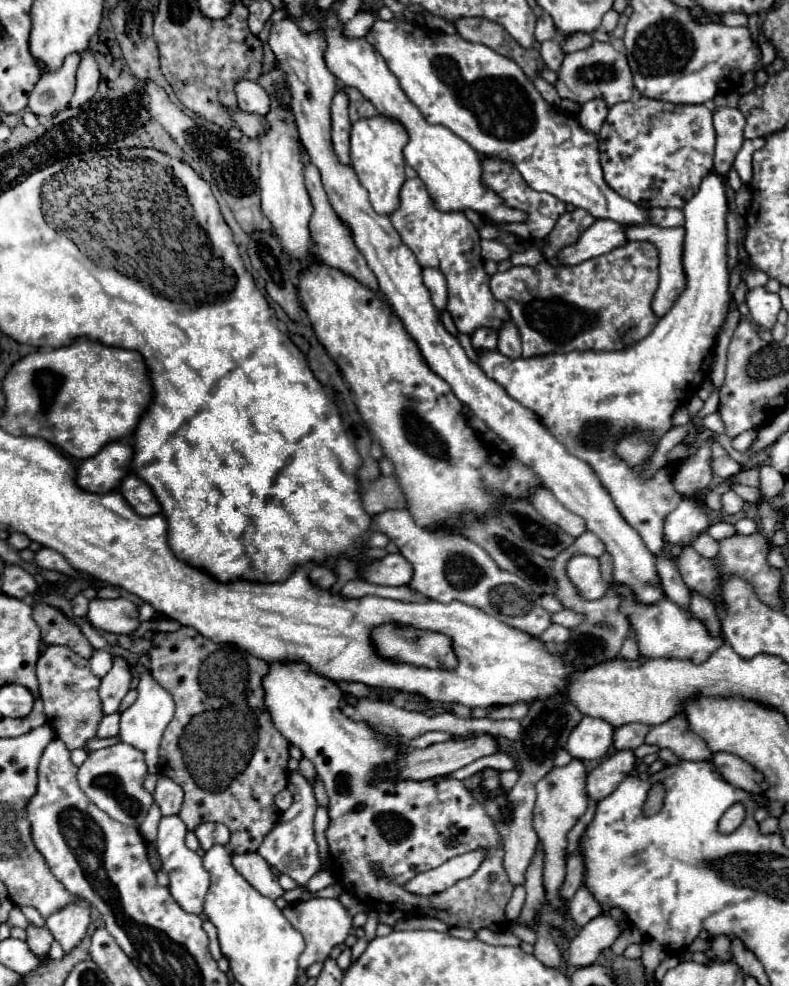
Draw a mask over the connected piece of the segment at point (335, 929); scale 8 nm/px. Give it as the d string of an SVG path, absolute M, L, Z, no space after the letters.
M313 898L313 900L307 900L307 902L295 902L295 904L289 904L289 908L285 908L283 914L305 938L307 948L299 956L299 968L303 968L303 970L309 968L313 962L323 962L325 958L329 958L331 950L337 944L345 942L345 938L349 936L349 930L353 926L351 924L353 916L349 914L349 910L337 898Z

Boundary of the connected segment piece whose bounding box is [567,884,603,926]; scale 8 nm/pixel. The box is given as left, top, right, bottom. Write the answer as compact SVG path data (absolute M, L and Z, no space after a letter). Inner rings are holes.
M581 884L581 888L577 890L577 894L573 896L573 900L569 902L567 908L569 916L575 920L577 926L585 926L589 920L593 920L595 916L599 916L603 912L601 904L593 898L593 894L589 892L589 888L585 884Z

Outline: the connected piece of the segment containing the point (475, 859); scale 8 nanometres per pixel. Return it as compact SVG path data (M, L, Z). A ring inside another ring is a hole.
M467 852L467 854L461 854L461 856L455 856L455 858L447 860L445 864L441 864L439 868L417 874L413 880L403 884L403 888L407 892L425 894L425 896L443 892L449 886L453 886L455 882L459 882L463 878L469 878L479 868L483 858L485 856L481 856L481 852Z

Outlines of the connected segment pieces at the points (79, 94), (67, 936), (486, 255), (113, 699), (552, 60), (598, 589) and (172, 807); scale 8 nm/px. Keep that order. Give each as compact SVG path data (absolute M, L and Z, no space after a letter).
M85 50L85 52L81 52L81 56L83 58L81 58L81 64L77 70L77 90L69 102L71 108L79 108L85 102L89 102L95 96L97 84L99 84L99 66L97 66L93 54L89 50Z
M85 900L69 904L63 910L51 914L45 924L51 930L53 938L61 944L63 952L69 954L75 946L81 944L87 934L87 928L91 924L89 904Z
M481 239L481 254L485 260L493 260L496 263L511 257L511 250L494 240Z
M115 656L111 672L101 680L99 688L105 714L111 714L119 708L123 696L129 692L129 686L131 686L131 664L123 656Z
M547 40L541 44L541 56L551 70L559 70L561 62L565 58L565 52L561 48L561 40Z
M573 556L567 562L567 576L577 586L585 600L603 598L613 588L603 582L599 560L593 556Z
M157 776L157 786L153 792L153 798L159 804L163 816L171 816L171 814L177 814L181 810L183 788L167 776Z

